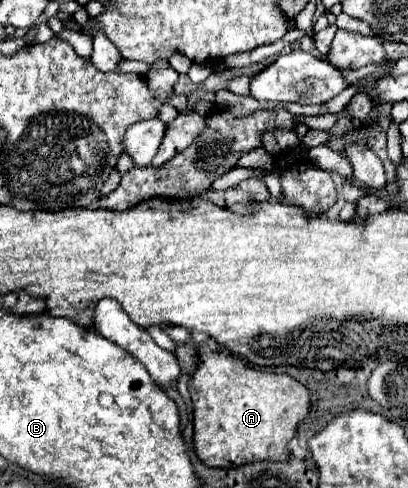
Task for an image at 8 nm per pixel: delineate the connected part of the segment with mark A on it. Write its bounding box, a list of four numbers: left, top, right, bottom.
[190,344,312,468]

